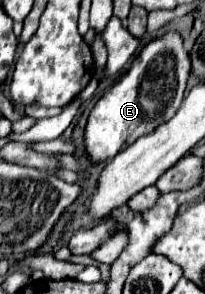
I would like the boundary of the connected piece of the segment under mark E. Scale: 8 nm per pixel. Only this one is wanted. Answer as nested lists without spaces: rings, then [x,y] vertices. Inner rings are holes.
[[[171,31],[147,43],[131,63],[129,71],[95,103],[83,135],[87,159],[93,165],[105,163],[139,137],[151,135],[151,131],[171,119],[181,105],[189,71],[189,53],[185,51],[179,33]]]

